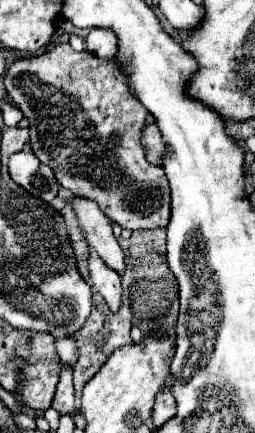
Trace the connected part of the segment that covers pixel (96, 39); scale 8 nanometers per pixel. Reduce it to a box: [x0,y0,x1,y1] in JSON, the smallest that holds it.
[85,27,119,59]

